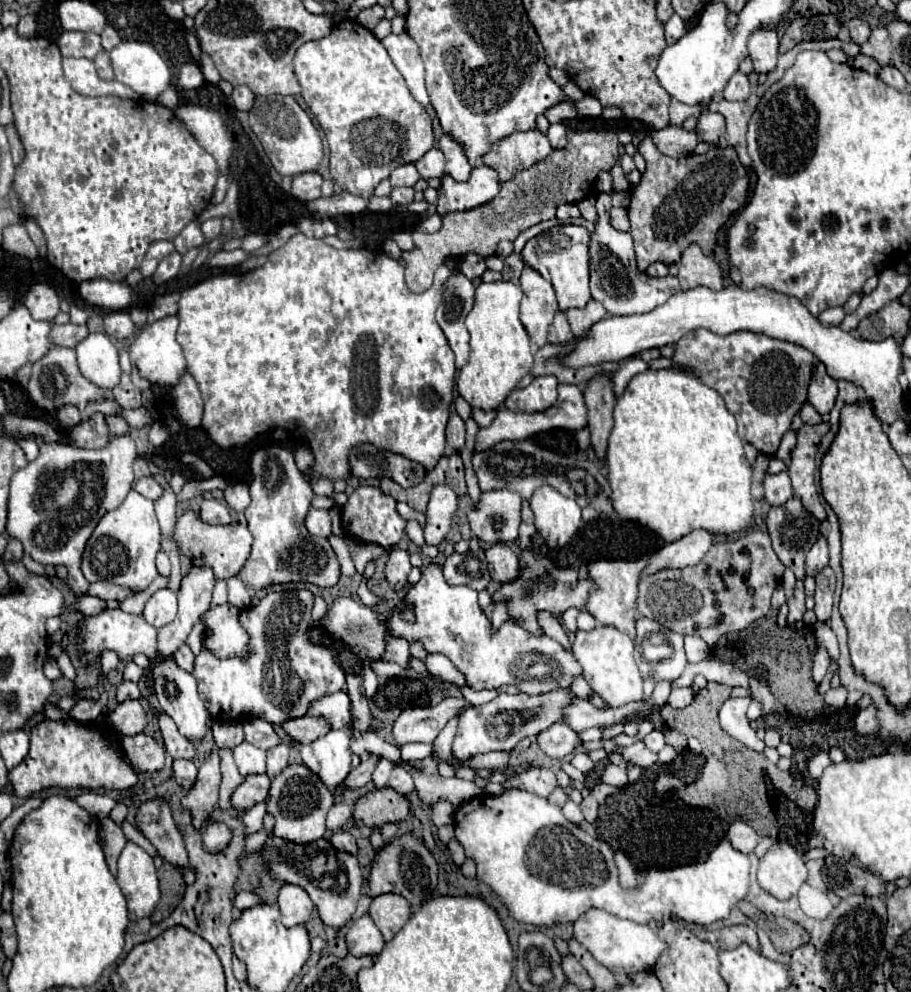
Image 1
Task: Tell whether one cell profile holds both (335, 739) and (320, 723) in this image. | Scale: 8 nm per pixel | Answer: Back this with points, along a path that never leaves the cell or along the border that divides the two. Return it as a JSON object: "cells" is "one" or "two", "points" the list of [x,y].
{"cells":"two","points":[[281,725],[282,730],[290,738],[294,738],[294,740],[302,744],[314,742],[314,740],[325,736],[329,730]]}

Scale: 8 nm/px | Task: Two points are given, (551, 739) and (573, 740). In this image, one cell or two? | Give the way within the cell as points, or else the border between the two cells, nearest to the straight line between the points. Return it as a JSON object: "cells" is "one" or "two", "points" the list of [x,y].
{"cells":"one","points":[[562,729]]}

